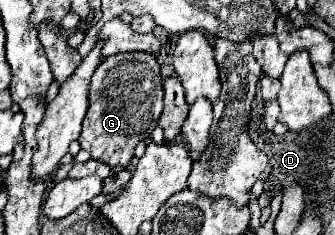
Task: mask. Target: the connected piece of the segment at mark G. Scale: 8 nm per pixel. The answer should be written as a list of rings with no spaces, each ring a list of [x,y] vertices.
[[[120,52],[104,58],[90,80],[90,108],[82,124],[80,146],[88,150],[92,158],[112,168],[126,168],[134,156],[136,144],[148,138],[158,126],[162,112],[162,82],[156,56],[150,52]]]

